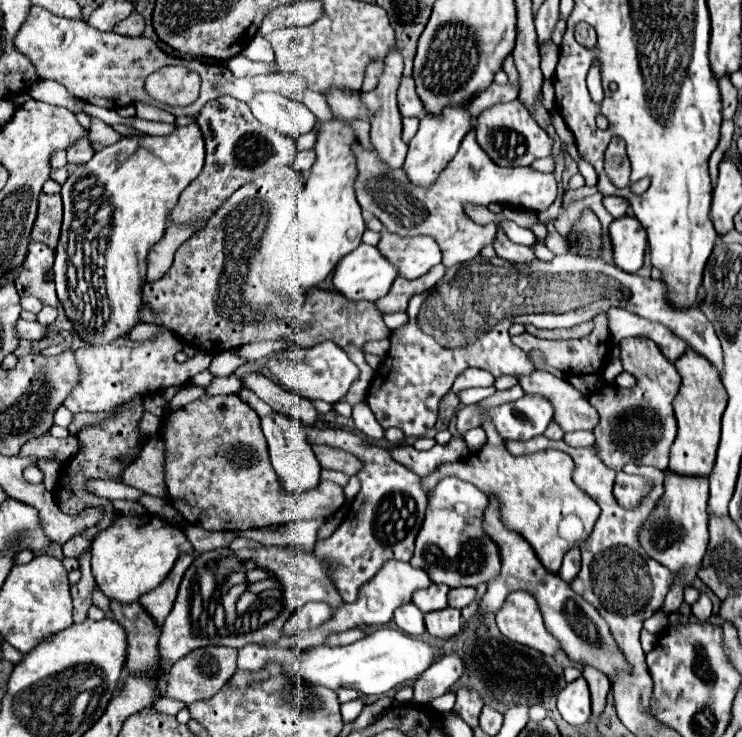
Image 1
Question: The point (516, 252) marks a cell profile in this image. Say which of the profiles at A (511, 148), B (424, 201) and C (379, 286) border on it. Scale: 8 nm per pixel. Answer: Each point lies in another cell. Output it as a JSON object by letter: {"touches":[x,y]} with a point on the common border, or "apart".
{"A":"apart","B":{"touches":[495,235]},"C":"apart"}

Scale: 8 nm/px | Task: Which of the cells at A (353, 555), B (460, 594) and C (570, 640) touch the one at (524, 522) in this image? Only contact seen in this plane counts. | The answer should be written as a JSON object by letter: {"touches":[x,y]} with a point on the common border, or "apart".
{"A":{"touches":[421,486]},"B":"apart","C":{"touches":[521,537]}}

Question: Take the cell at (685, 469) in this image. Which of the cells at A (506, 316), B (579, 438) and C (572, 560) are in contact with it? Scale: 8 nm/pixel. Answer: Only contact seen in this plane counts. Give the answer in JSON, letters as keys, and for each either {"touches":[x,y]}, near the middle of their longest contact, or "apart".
{"A":{"touches":[705,359]},"B":"apart","C":"apart"}

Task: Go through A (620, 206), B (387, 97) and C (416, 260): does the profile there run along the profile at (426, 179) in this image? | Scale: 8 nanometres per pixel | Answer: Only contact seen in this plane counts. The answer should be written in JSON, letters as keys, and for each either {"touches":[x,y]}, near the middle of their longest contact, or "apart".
{"A":"apart","B":{"touches":[405,156]},"C":"apart"}

